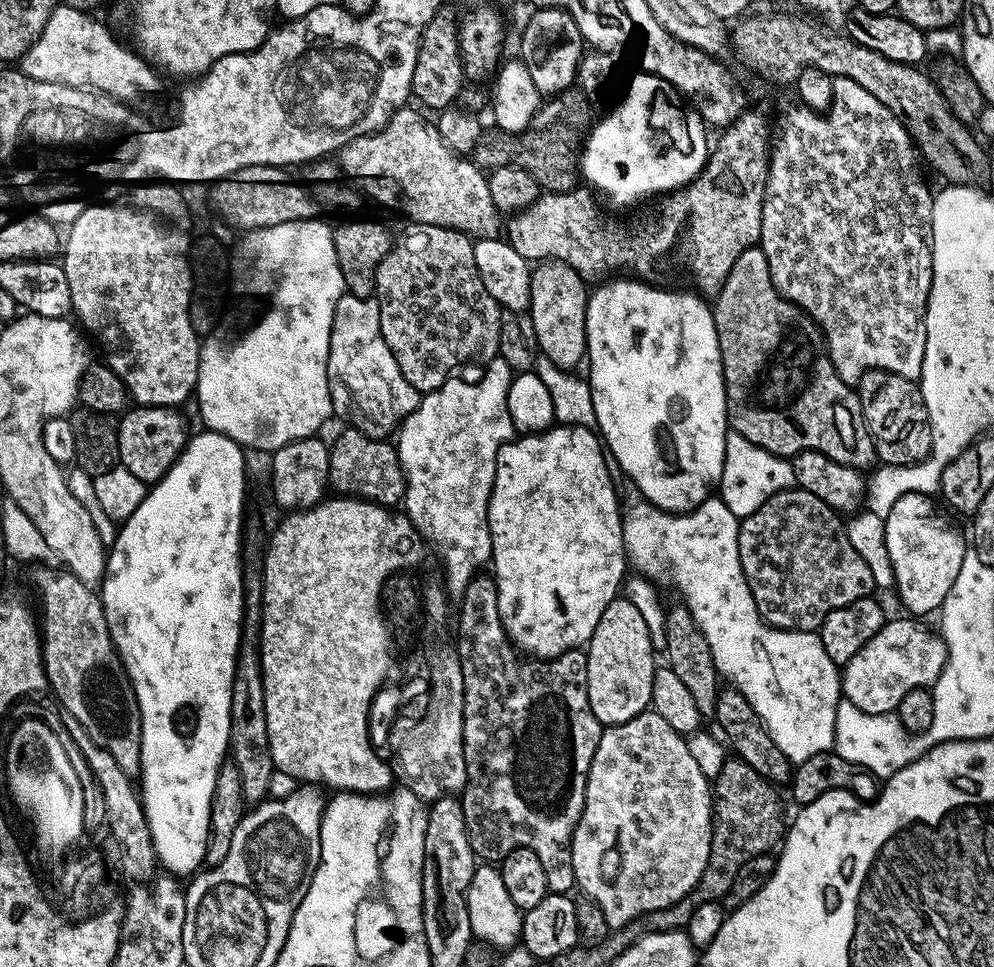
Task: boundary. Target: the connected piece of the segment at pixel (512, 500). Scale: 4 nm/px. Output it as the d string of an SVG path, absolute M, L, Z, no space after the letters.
M553 426L547 432L539 434L524 434L500 447L499 460L496 463L495 484L492 487L492 498L488 503L488 525L492 531L491 567L496 567L496 609L500 615L500 624L508 635L509 641L517 649L529 652L540 662L556 659L563 652L571 652L587 645L594 634L594 626L598 626L598 618L602 618L602 610L617 599L620 583L624 580L624 564L626 568L626 553L624 550L624 526L622 523L622 504L616 501L618 490L612 485L608 473L609 461L606 459L602 440L588 426Z

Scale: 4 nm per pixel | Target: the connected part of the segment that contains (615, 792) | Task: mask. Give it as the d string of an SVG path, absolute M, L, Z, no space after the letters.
M608 726L600 733L598 750L592 759L592 765L588 771L588 780L584 784L584 809L580 815L580 821L577 822L575 829L570 837L572 843L572 869L570 875L574 881L575 887L585 896L589 896L594 903L600 907L605 916L605 922L609 929L623 930L629 924L647 917L649 912L657 912L663 908L669 908L674 902L678 902L683 896L692 893L696 883L702 878L706 870L706 862L710 858L710 842L712 841L712 797L713 789L710 787L710 780L707 775L680 776L680 768L672 764L676 756L668 752L668 748L640 748L640 752L632 752L628 744L616 744L616 727Z

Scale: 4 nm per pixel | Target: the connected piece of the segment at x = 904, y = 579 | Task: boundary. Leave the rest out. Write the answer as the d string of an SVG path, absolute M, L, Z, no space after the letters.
M905 491L904 496L898 498L898 502L894 503L893 509L890 510L888 517L884 518L884 529L886 530L886 550L890 554L890 566L892 567L892 574L896 579L894 585L894 592L900 595L900 600L912 612L932 612L935 613L941 607L946 598L946 594L950 594L950 586L954 586L954 578L958 578L958 570L962 570L962 558L966 551L966 536L959 532L942 513L936 509L936 504L928 496L923 496L920 492Z

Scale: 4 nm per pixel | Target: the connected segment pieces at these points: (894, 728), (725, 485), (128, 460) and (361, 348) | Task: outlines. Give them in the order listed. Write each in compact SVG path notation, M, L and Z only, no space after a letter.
M841 699L834 718L834 751L846 758L846 762L862 766L873 777L887 778L924 755L924 733L930 734L930 730L927 728L925 732L907 732L899 715L866 714L858 710L854 702Z
M729 431L718 496L724 501L730 514L738 518L749 516L774 494L795 488L796 479L791 459L770 454L770 450L762 450L762 446L754 446L754 442L750 442L750 438L746 438L741 432Z
M136 406L125 411L119 417L120 433L118 434L118 450L120 464L134 478L138 478L145 486L157 484L172 469L172 464L181 456L190 439L188 424L184 416L175 407L154 408Z
M345 294L338 302L328 351L328 385L334 398L340 396L340 384L336 381L339 376L348 391L348 404L352 407L351 423L368 436L395 433L398 425L420 405L421 393L406 382L402 370L398 370L398 362L394 362L394 354L390 354L390 346L386 346L382 338L380 301L375 298Z

